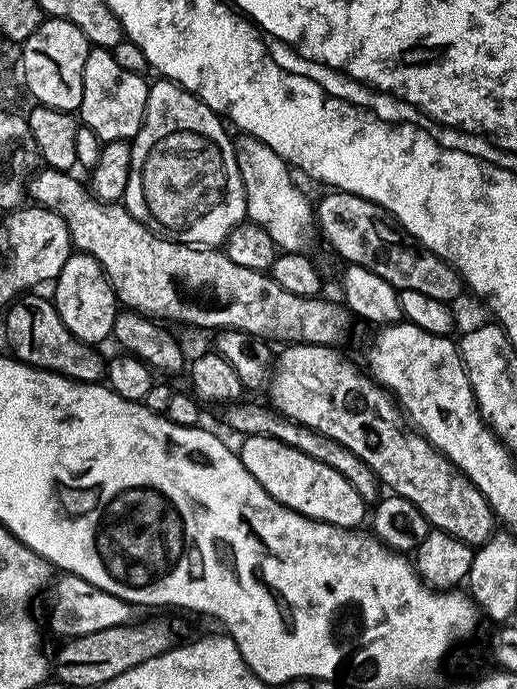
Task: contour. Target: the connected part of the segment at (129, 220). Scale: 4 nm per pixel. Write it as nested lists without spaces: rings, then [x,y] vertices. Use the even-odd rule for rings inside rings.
[[[41,167],[27,181],[26,192],[31,199],[32,196],[36,199],[33,201],[39,207],[49,208],[66,222],[71,243],[99,262],[116,291],[117,301],[125,309],[165,321],[181,320],[196,328],[232,328],[258,335],[268,342],[284,340],[329,346],[337,343],[335,340],[350,321],[350,313],[343,303],[331,304],[323,298],[288,293],[267,271],[238,266],[219,247],[195,248],[192,242],[179,244],[176,240],[155,236],[119,203],[95,198],[68,172]]]

